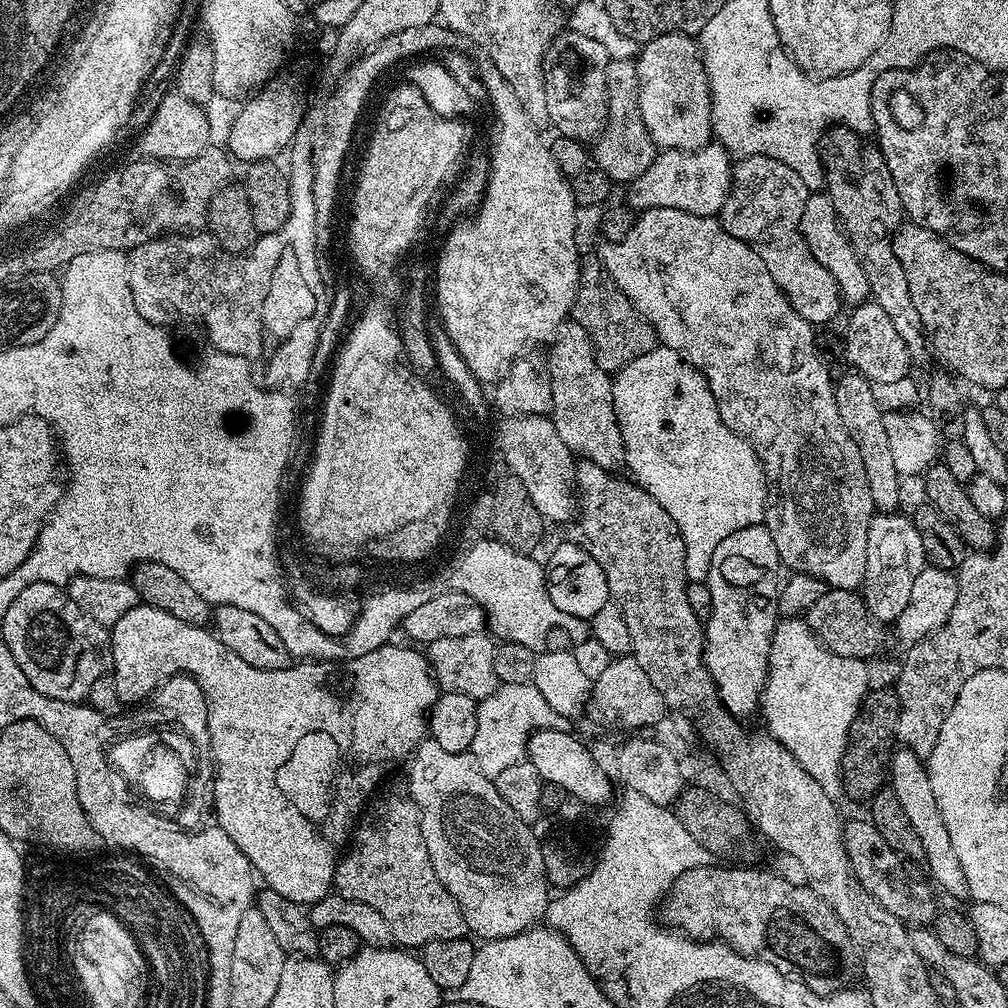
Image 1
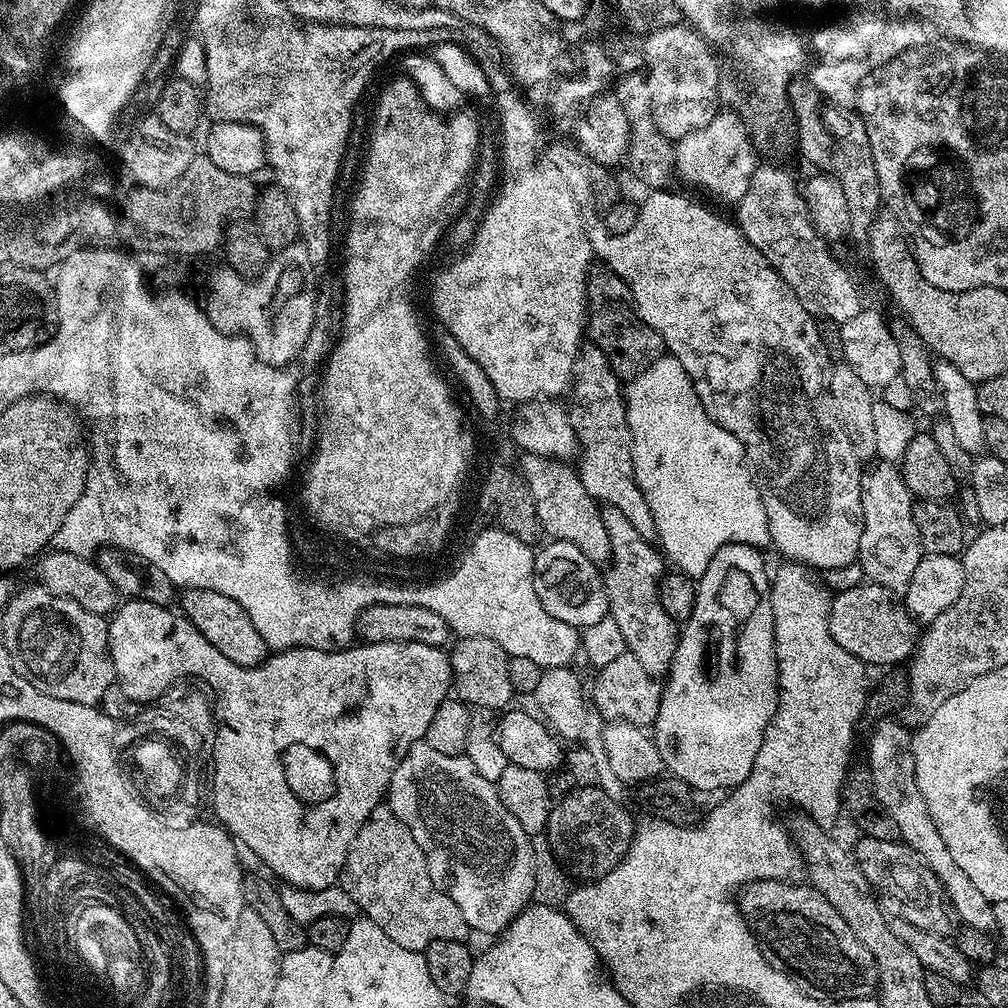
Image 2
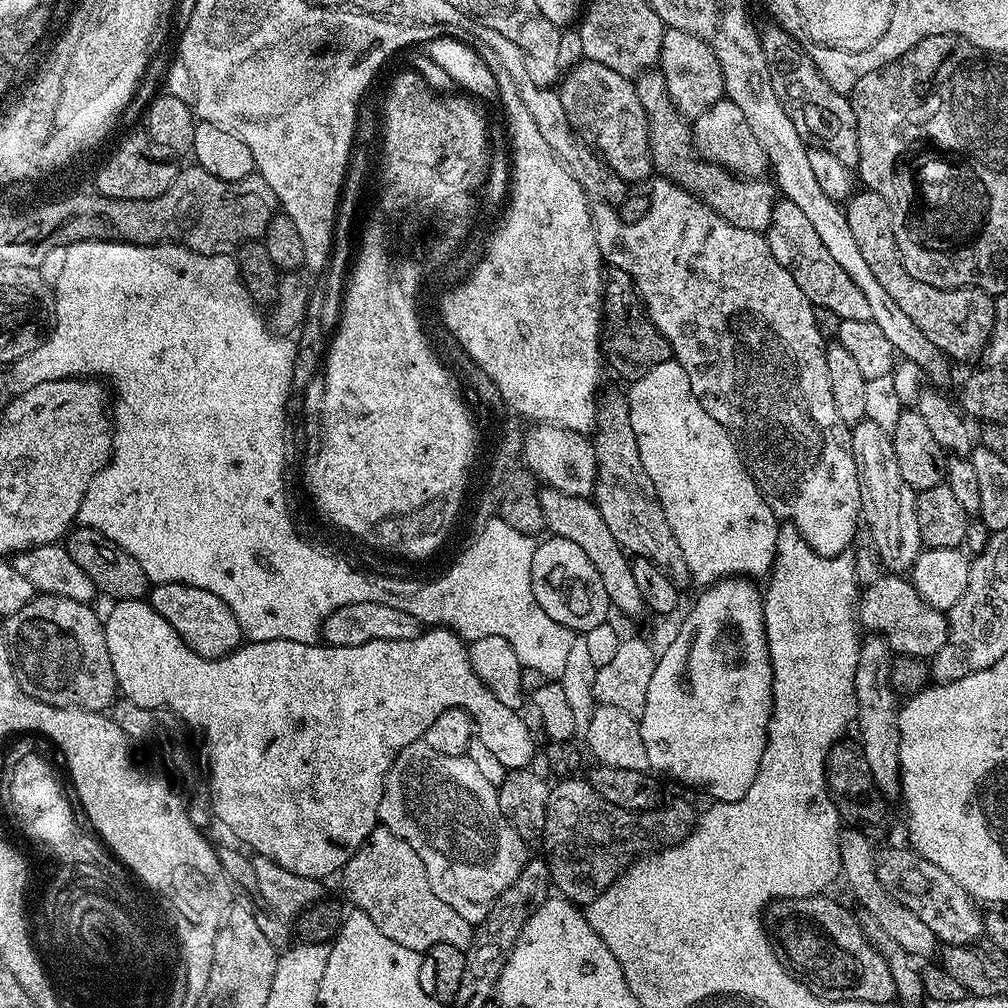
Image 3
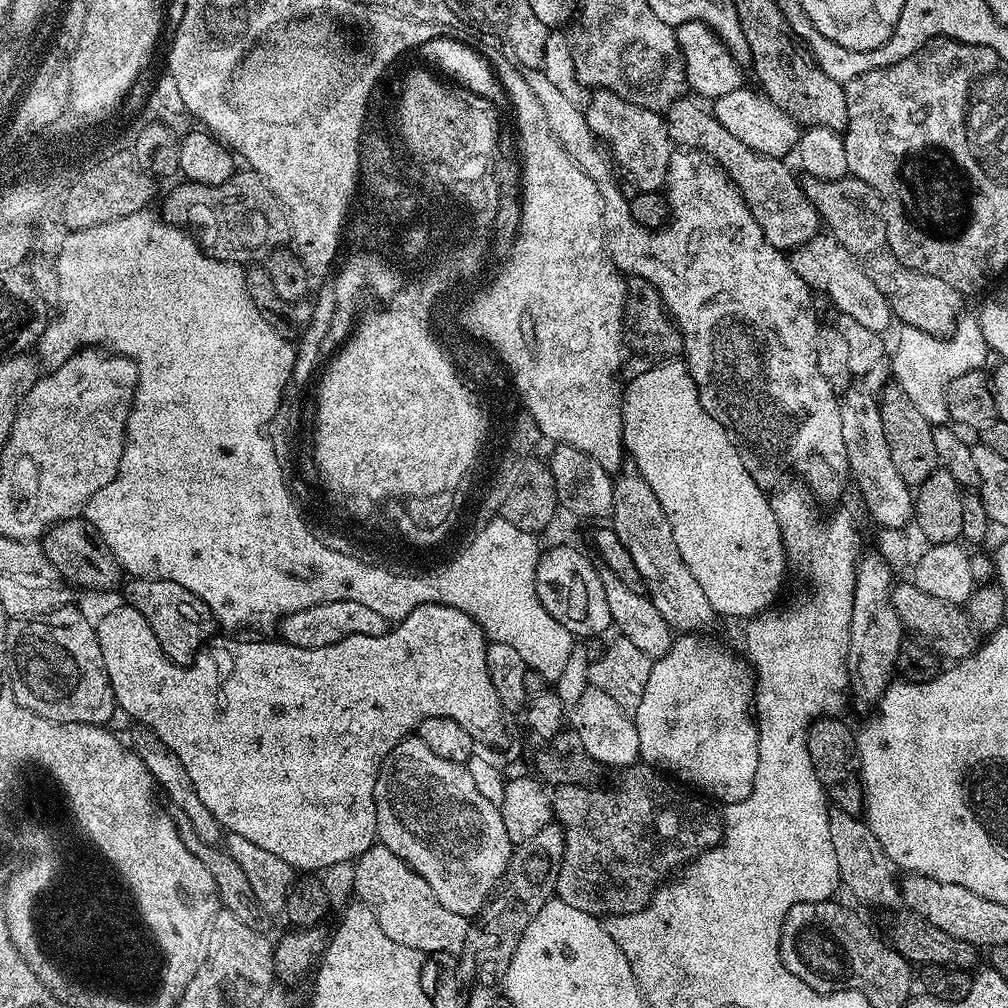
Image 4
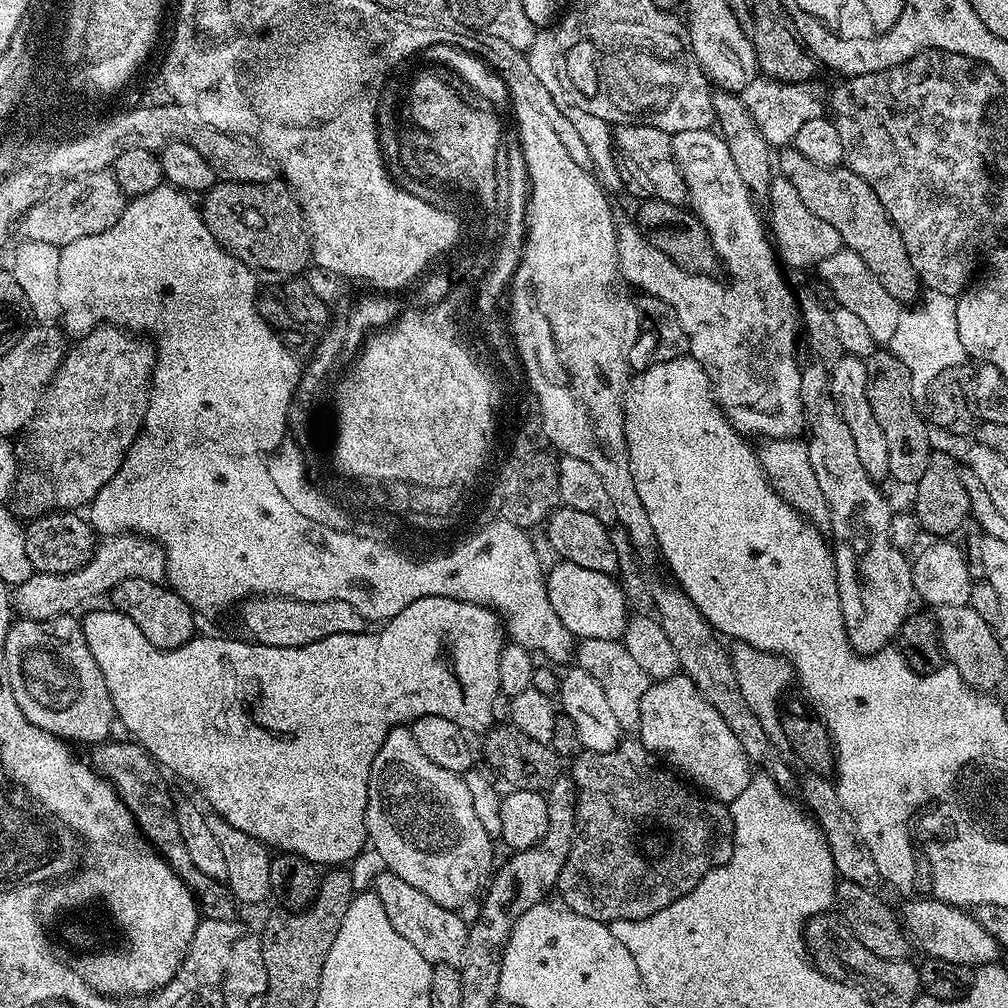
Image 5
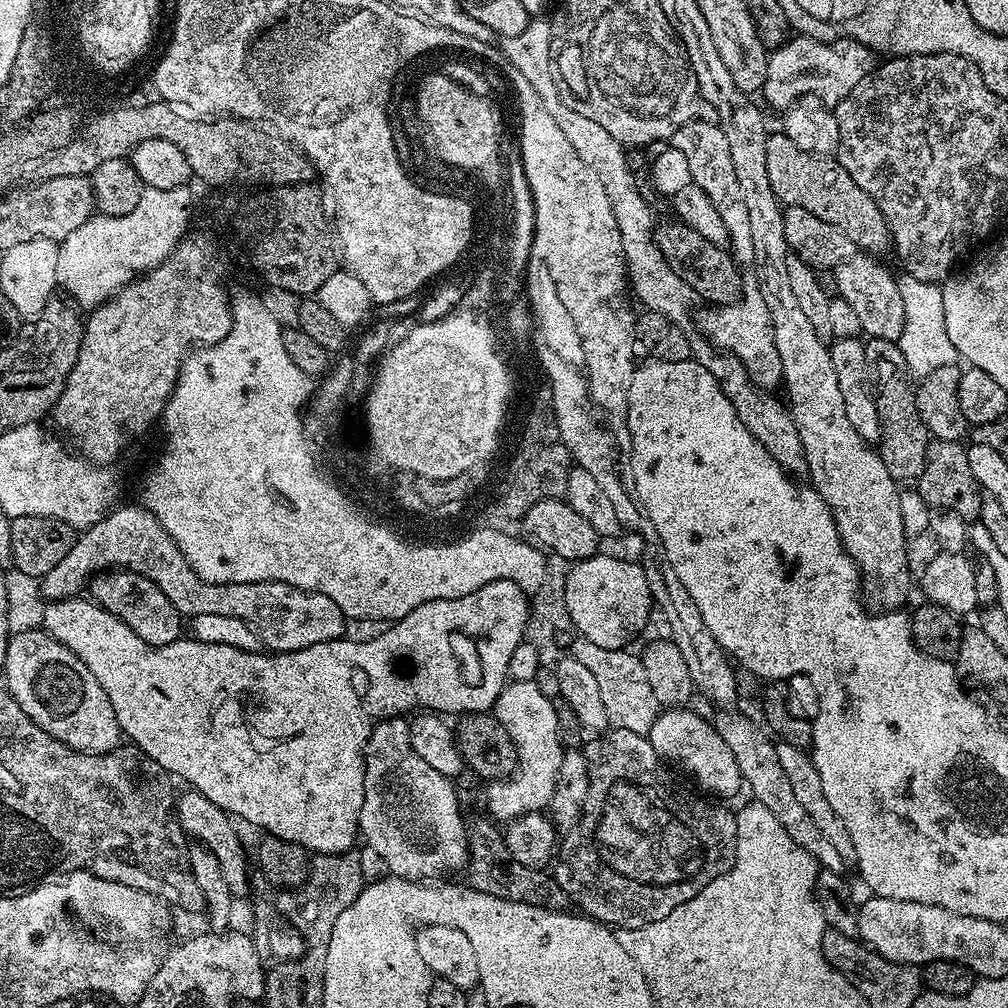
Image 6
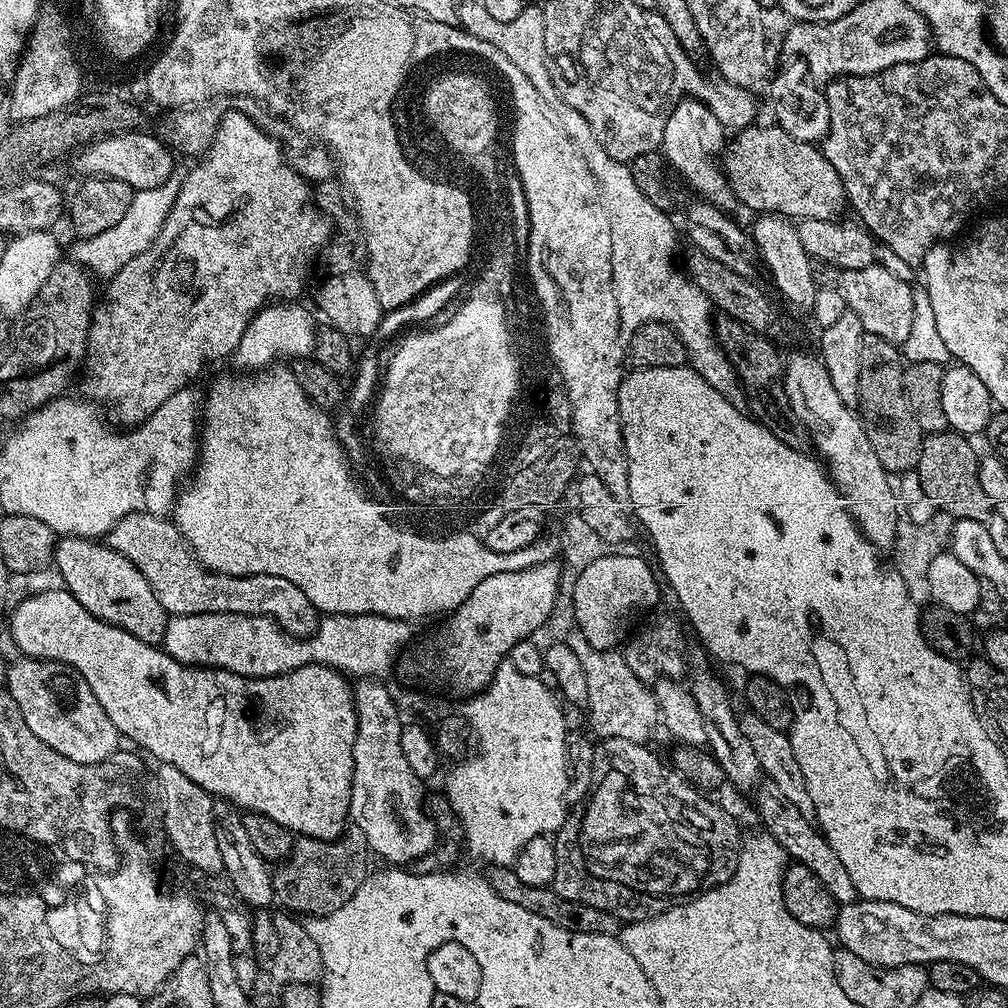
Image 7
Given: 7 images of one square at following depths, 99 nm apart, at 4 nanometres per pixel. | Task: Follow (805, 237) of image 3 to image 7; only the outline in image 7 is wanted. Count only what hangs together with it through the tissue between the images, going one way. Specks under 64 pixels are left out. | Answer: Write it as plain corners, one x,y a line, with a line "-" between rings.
874,263
862,270
840,272
838,287
844,296
847,311
858,314
858,322
862,322
865,332
886,338
886,342
891,344
903,346
909,337
910,326
913,325
914,288
898,273
880,267
879,263

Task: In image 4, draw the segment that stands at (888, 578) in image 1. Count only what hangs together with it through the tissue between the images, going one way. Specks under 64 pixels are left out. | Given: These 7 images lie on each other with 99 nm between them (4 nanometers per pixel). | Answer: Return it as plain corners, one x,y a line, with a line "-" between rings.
852,386
839,397
839,401
848,471
854,474
854,484
856,480
869,514
877,520
880,528
907,529
914,520
914,492
910,485
902,482
902,474
898,474
894,458
890,458
877,397
863,386

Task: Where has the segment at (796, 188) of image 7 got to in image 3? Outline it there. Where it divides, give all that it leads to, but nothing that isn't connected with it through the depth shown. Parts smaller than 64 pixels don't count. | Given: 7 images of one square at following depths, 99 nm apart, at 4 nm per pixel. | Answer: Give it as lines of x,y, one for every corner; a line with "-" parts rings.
857,191
847,201
846,211
858,250
862,250
862,258
870,265
874,278
878,278
880,285
890,293
890,298
902,306
910,322
914,322
914,326
918,326
918,330
922,330
922,334
926,334
945,357
953,356
956,360
979,357
992,334
996,308
993,297
980,288
935,288
926,282
918,282
918,278
910,278
896,244
892,213
888,210
886,198
877,192

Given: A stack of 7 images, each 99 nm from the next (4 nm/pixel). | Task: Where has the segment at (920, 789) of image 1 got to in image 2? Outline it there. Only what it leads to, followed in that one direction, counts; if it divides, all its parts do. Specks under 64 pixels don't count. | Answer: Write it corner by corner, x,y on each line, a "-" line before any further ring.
880,718
875,721
872,733
868,736
868,765
866,771
872,781
872,789
878,802
884,807
890,818
894,818
894,826
898,826
900,840
921,856
934,870
938,882
942,882
944,892
950,898
952,911
963,927
992,932
996,927
992,901
987,895
970,882
970,877
954,862
950,850
946,850
946,842
942,842
942,834
938,834
938,826
934,826
934,818
930,818
930,806
926,806
926,798
922,798
922,790
918,790
918,778
914,770
914,754
912,753
913,733
907,732
896,718

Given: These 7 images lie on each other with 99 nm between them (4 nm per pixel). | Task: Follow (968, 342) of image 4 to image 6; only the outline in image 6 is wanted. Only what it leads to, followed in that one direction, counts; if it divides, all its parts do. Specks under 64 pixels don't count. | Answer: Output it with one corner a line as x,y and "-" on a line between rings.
901,273
897,277
898,292
905,307
905,321
902,334
897,340
902,356
906,359
909,373
916,378
930,374
940,366
953,364
958,354
954,344
946,334
944,326
945,311
942,305
942,292
939,285
922,282
908,273

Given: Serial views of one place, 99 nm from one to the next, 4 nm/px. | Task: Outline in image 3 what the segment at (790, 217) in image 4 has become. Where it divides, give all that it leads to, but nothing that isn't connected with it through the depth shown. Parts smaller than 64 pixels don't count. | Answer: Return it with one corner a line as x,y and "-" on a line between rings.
659,70
640,73
634,80
638,102
646,110
650,131
652,133
652,166
663,179
672,180
682,186
690,195
697,196
710,210
714,210
730,226
750,230
761,234
767,233
772,212
776,208
778,192
767,179
745,178
728,171
721,164
713,164
698,154
695,139
692,135
693,125
689,117
679,112
666,90
664,75

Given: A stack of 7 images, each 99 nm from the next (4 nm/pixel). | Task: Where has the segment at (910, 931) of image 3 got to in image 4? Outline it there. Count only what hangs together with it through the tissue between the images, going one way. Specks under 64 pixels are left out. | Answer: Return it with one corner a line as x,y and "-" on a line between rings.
838,807
829,811
830,842
834,842
834,858
838,858
838,874
841,885
856,900
872,908
892,908
901,903
902,897
897,877
892,877
894,865
882,850
875,834
859,815
844,812

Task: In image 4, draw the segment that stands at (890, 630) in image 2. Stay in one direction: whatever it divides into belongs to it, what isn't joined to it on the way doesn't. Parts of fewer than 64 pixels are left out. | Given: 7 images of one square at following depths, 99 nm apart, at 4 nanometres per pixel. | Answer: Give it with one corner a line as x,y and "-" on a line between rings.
911,582
897,583
893,587
892,603
895,604
896,613
905,629
909,633
917,632
921,636
917,637
931,645
945,661
960,661
975,653
978,647
978,632
969,613
961,605
942,602
942,598
934,598
926,594
926,590
918,590
918,586

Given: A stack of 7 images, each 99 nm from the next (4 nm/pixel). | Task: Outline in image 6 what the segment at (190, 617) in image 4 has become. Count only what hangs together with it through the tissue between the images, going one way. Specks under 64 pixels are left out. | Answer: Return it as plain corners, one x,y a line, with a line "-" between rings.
127,570
101,572
90,581
90,596
100,607
114,614
114,618
126,622
126,626
130,626
130,630
150,646
161,648
181,639
180,611
172,605
170,598
166,598
166,594
162,594
162,590
158,590
158,586
154,586
154,582
150,582
150,578
142,574

